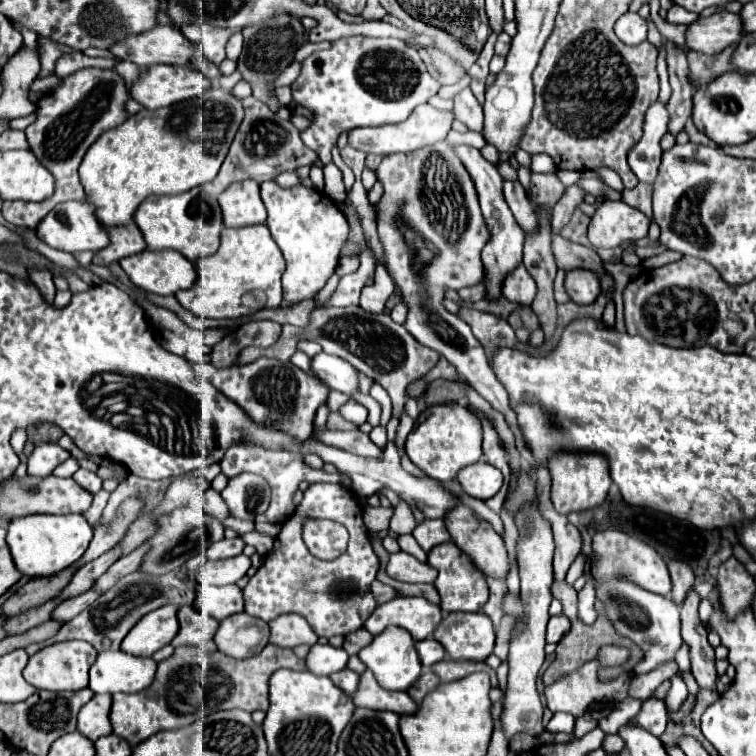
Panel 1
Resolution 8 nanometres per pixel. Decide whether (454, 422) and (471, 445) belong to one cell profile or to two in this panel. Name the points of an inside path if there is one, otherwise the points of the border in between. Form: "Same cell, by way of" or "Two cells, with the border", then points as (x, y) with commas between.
Same cell, by way of (465, 432)

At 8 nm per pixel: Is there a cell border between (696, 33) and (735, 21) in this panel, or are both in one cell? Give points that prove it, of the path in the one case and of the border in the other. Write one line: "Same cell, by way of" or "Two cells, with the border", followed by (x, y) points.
Same cell, by way of (716, 27)

